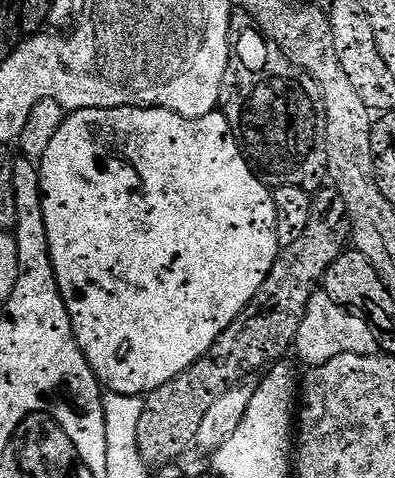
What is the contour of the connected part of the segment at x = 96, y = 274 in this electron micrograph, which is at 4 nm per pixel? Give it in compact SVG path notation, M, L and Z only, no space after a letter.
M164 108L83 109L66 117L38 165L39 177L47 176L47 180L39 180L39 188L47 188L47 217L43 222L47 227L47 240L55 240L54 264L59 264L59 277L55 280L63 280L63 288L59 292L67 292L67 297L63 299L64 303L71 300L67 308L75 308L75 312L79 312L71 323L72 330L79 328L79 337L75 340L83 340L80 349L87 348L83 357L91 356L91 360L95 360L93 368L99 368L95 377L108 393L142 397L177 378L205 356L217 343L218 336L251 308L251 299L254 301L258 297L270 272L272 262L266 258L265 252L259 253L258 257L251 255L251 260L247 260L247 252L255 252L255 248L251 248L251 240L247 240L247 244L231 244L231 248L223 248L223 244L219 244L219 248L195 252L195 260L191 260L187 252L175 252L175 184L171 184L171 180L175 180L175 176L171 176L171 156L179 152L179 140L171 140L171 136L175 136L175 128L187 128L187 120Z

